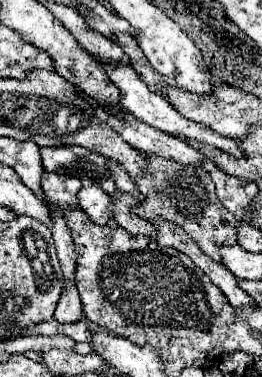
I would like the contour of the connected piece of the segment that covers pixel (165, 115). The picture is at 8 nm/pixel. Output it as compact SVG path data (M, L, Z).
M102 62L110 82L120 90L120 106L130 110L140 122L146 122L148 126L156 128L156 130L162 130L166 134L172 134L172 136L178 136L178 138L184 138L184 140L194 140L194 142L200 142L200 144L210 144L210 146L216 146L220 150L226 150L228 154L236 154L236 158L242 158L244 152L238 148L236 140L228 140L228 138L222 138L220 134L208 130L208 126L202 126L198 122L192 122L192 120L186 120L184 116L180 116L172 106L170 102L160 96L158 92L152 92L148 90L148 86L136 76L134 68L132 66L114 66L114 64L108 64L108 62Z

